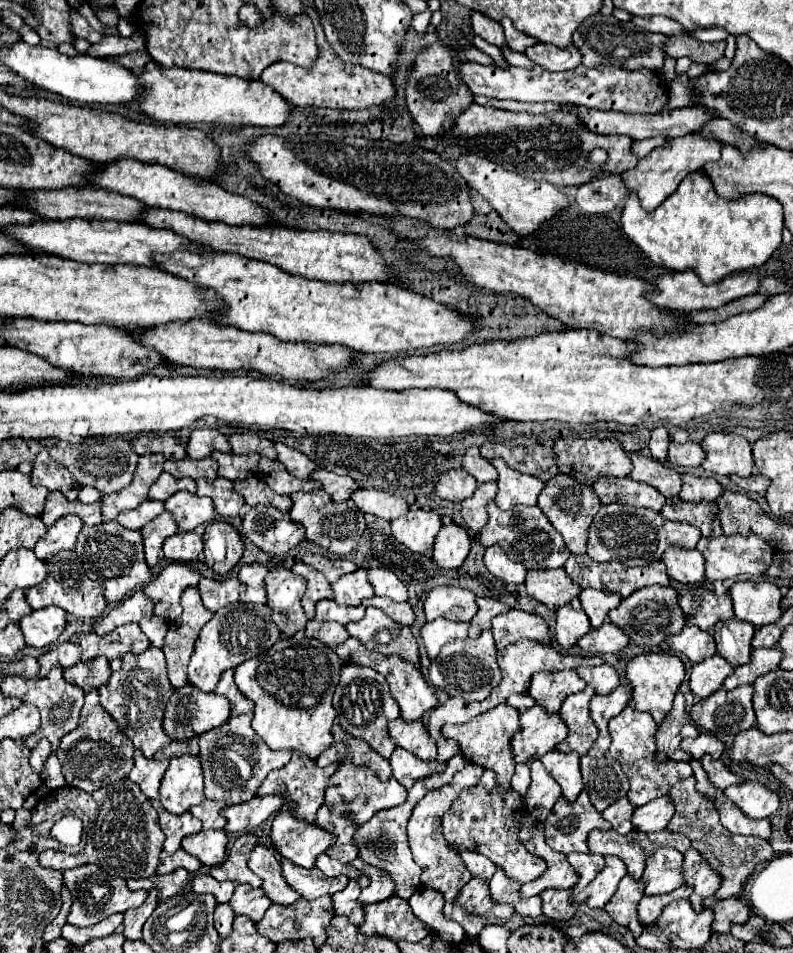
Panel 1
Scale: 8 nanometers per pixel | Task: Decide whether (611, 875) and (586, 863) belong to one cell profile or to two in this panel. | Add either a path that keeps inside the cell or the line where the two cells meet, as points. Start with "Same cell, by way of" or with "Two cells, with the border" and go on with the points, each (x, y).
Two cells, with the border (572, 900), (604, 869), (605, 857)

